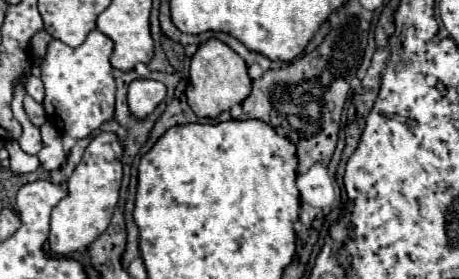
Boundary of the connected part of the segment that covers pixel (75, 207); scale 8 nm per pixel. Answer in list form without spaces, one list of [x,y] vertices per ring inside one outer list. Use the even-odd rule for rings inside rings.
[[[115,132],[97,134],[87,146],[79,166],[73,170],[69,184],[69,196],[63,198],[51,212],[49,246],[57,256],[69,256],[77,250],[85,250],[111,222],[113,210],[119,200],[119,188],[123,178],[123,146]]]

